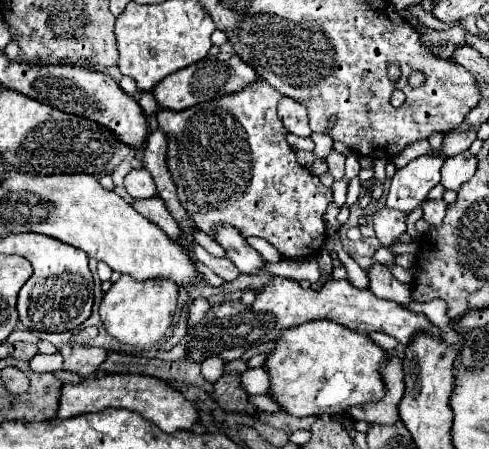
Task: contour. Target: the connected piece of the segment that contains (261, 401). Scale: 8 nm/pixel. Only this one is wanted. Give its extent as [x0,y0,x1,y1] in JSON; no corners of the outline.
[249,395,281,413]

